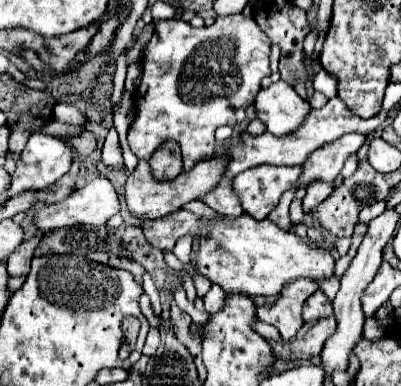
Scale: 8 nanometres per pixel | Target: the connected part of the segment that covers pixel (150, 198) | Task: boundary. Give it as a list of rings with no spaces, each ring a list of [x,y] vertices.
[[[219,155],[219,157],[213,157],[213,159],[203,159],[199,161],[193,171],[189,173],[181,173],[177,179],[173,179],[173,183],[157,183],[153,177],[151,177],[151,169],[147,163],[139,163],[135,173],[129,175],[127,179],[127,185],[125,185],[125,199],[127,199],[127,207],[133,215],[137,215],[139,219],[143,217],[149,217],[149,219],[161,219],[165,217],[167,213],[171,211],[177,211],[181,209],[185,203],[191,203],[191,201],[197,201],[201,197],[205,197],[207,193],[211,193],[219,181],[225,177],[225,165],[229,163],[229,155]]]

